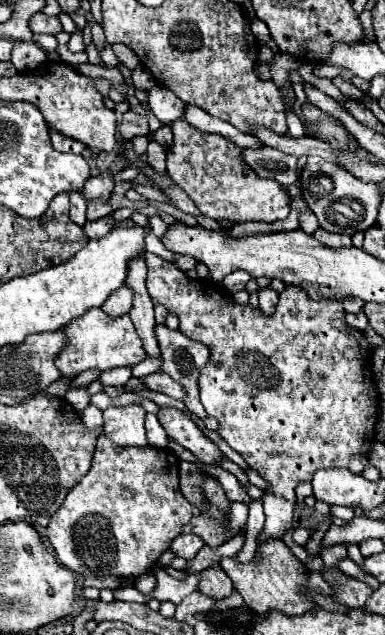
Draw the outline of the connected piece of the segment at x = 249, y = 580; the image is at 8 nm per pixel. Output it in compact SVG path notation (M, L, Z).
M258 538L258 554L262 558L256 564L254 562L238 564L234 558L220 560L220 566L230 576L230 580L234 582L234 588L242 594L242 598L250 610L254 610L256 614L264 614L264 616L270 610L280 610L286 616L302 616L304 612L316 608L314 600L308 598L306 594L302 594L302 588L308 586L308 572L302 566L302 562L298 562L292 556L290 548L282 540L260 542L260 538Z

